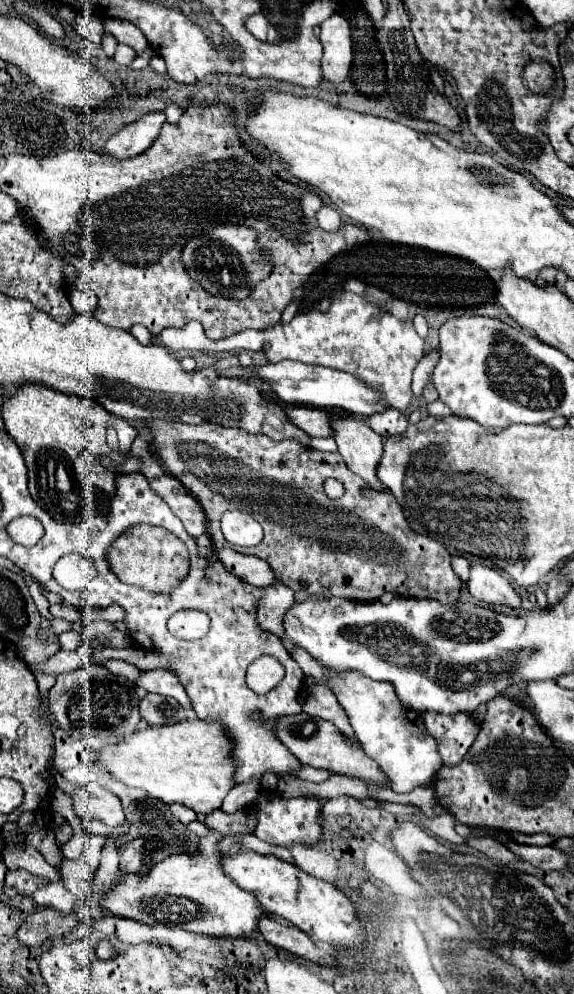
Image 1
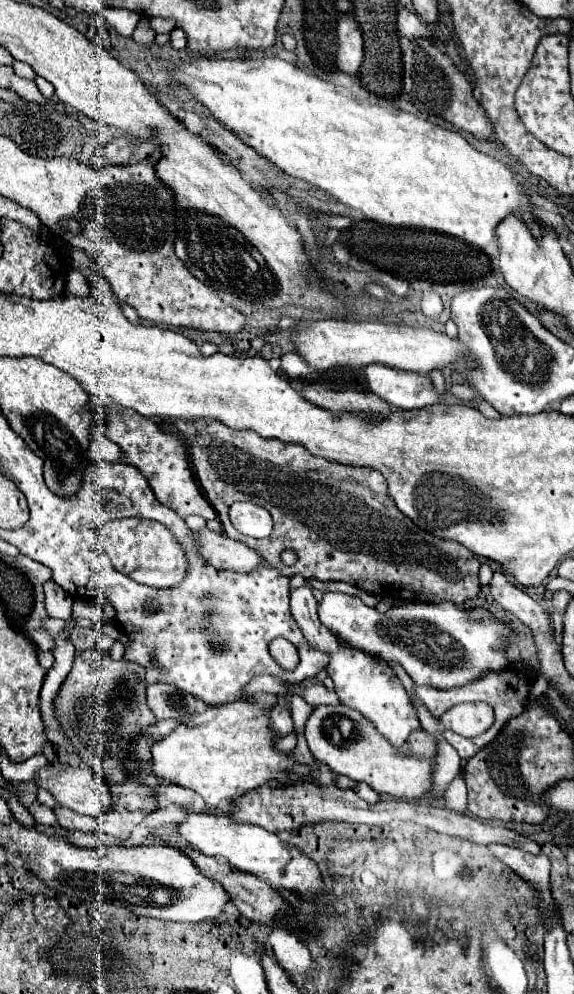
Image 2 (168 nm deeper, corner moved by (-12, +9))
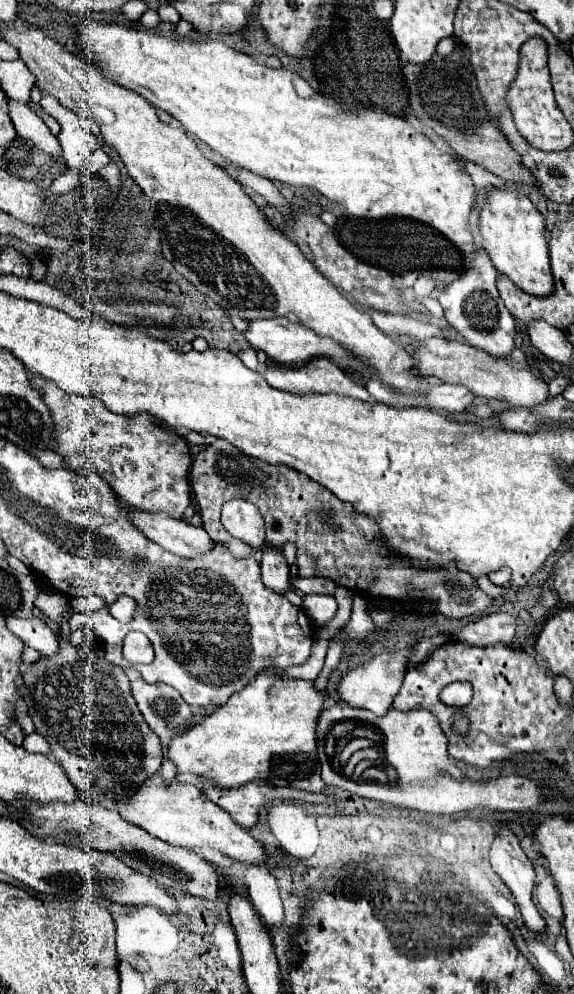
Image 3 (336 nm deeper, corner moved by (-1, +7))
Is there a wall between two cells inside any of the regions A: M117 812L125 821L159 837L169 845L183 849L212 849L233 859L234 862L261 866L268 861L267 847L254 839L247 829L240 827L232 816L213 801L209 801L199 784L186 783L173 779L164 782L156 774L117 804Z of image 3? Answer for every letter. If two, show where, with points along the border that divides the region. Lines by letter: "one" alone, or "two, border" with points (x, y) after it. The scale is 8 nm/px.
A: one

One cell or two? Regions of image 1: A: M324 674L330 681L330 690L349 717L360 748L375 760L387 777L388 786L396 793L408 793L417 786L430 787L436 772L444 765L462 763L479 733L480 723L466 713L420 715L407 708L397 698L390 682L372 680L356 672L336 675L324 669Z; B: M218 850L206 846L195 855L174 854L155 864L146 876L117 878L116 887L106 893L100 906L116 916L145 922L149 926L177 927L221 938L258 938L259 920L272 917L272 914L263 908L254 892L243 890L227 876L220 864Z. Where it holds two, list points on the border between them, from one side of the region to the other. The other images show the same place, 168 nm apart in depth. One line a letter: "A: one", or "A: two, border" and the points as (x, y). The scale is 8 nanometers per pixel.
A: two, border (420, 715), (426, 730), (437, 741), (438, 753), (444, 764)
B: one

